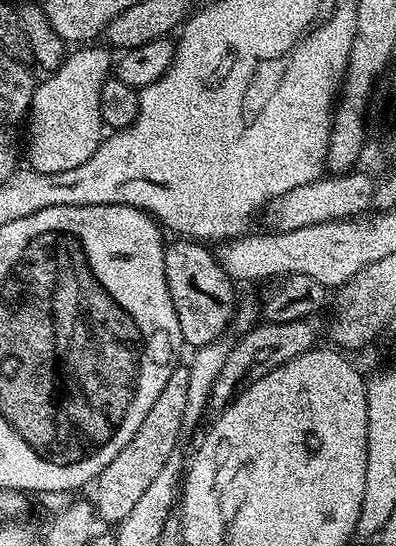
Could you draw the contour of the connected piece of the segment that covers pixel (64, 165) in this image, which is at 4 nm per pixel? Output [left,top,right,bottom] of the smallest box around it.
[26,43,114,173]

